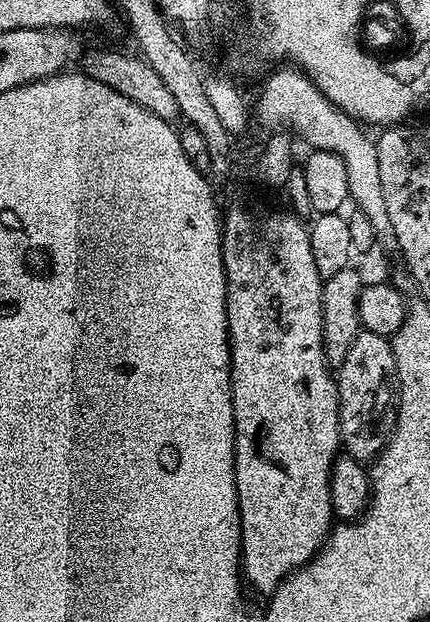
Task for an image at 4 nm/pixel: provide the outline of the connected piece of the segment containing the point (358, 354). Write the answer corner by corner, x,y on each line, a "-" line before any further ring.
359,331
357,340
348,350
340,366
336,370
338,390
338,423
341,436
339,438
343,451
356,461
366,464
373,461
385,449
395,423
394,403
396,400
397,370
393,343
378,333

